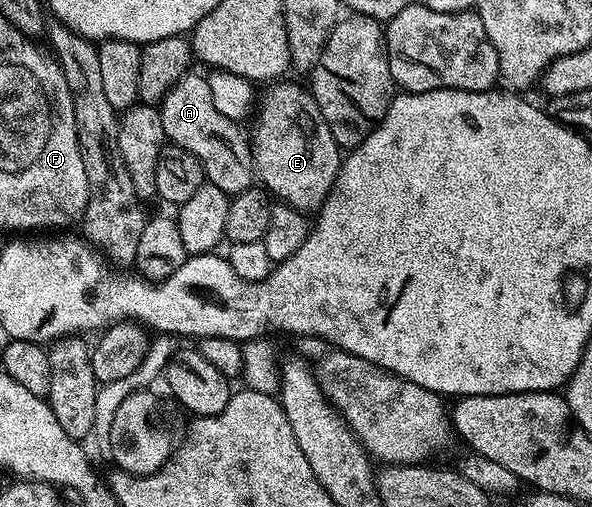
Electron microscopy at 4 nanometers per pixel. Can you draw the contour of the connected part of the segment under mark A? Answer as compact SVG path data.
M197 72L186 74L162 97L160 109L166 142L184 148L184 152L192 152L192 156L200 160L209 185L231 196L255 185L256 171L251 143L247 135L246 138L242 135L243 127L239 123L216 112L216 104L212 104L212 88L205 77L201 78Z

